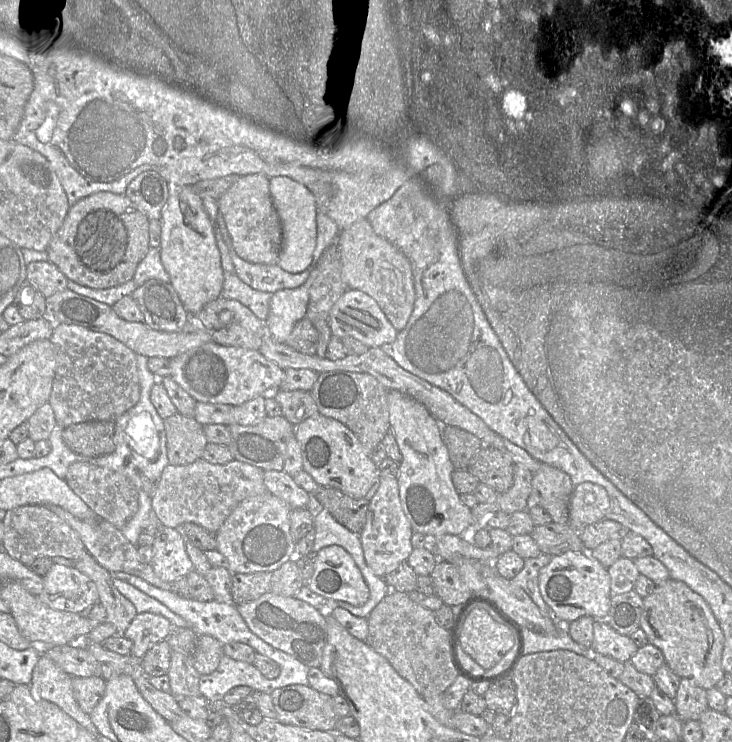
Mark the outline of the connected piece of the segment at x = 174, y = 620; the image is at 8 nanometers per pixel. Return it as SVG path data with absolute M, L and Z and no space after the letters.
M113 577L115 587L129 599L136 608L137 613L151 612L166 617L173 625L173 628L188 627L189 622L178 614L172 612L167 606L155 598L145 594L131 584Z

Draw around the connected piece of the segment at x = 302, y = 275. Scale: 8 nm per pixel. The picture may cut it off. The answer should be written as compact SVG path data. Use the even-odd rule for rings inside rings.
M227 246L234 266L234 273L241 281L254 290L274 294L279 290L295 289L308 279L315 267L309 267L303 272L291 274L282 270L277 264L254 264L241 259L233 246Z

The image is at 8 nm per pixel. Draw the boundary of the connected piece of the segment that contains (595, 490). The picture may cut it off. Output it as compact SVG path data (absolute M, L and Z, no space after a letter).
M594 483L574 486L569 501L569 521L590 525L605 519L610 506L606 490Z

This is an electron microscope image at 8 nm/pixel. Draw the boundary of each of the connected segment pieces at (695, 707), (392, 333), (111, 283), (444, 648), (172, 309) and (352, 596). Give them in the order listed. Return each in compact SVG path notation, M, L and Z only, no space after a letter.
M681 678L674 702L676 715L683 722L699 720L702 713L709 709L707 690L689 678Z
M354 289L346 290L335 302L328 316L328 325L333 336L351 337L368 348L380 348L384 344L392 343L399 332L371 297Z
M96 191L68 207L47 249L48 261L84 287L108 289L131 279L149 249L149 219L124 194Z
M390 591L371 611L368 620L366 643L385 657L396 672L413 685L422 698L440 697L458 677L449 656L446 629L436 620L435 612L412 601L408 593Z
M151 279L133 291L131 297L144 316L144 323L163 332L179 332L189 320L170 282Z
M331 545L317 553L308 587L328 600L363 606L370 596L366 581L352 556L341 546Z

